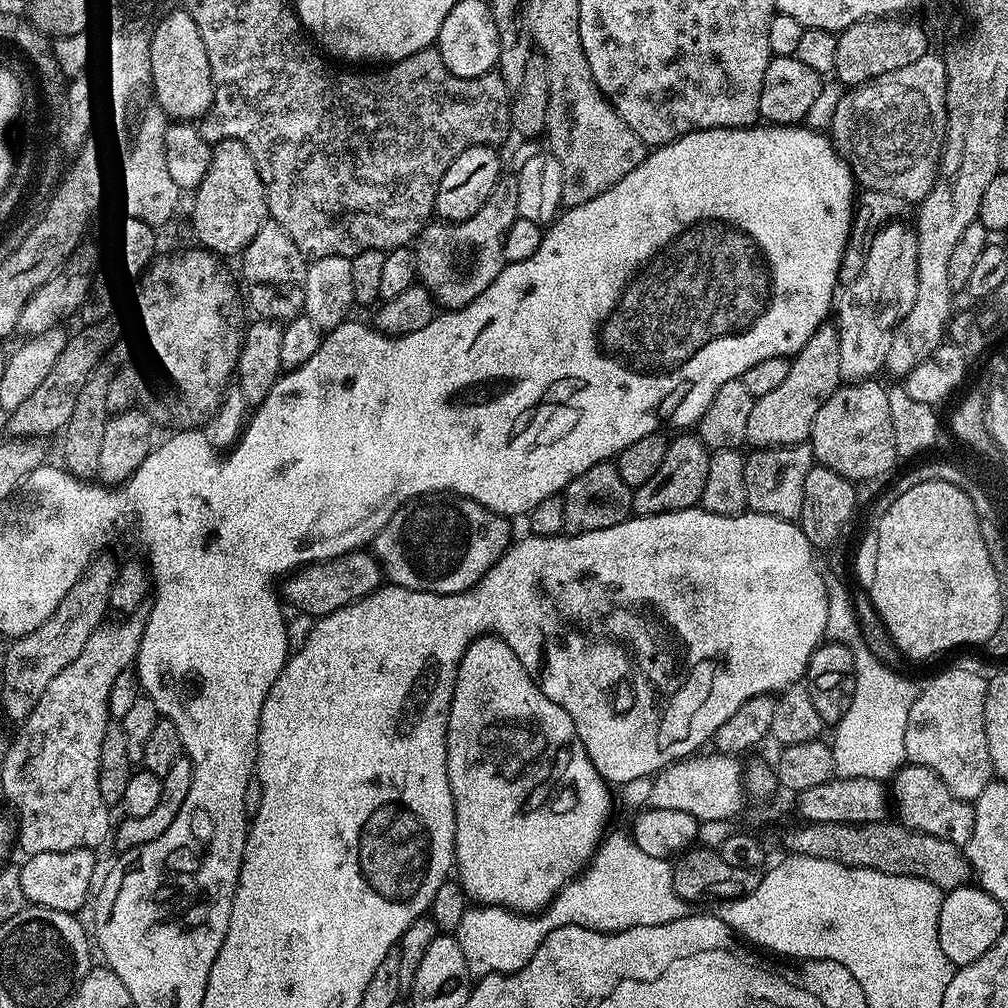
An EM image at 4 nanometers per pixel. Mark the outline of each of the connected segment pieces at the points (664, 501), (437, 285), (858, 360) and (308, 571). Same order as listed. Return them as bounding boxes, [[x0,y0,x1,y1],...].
[[633,435,709,517],[414,175,518,309],[834,222,918,381],[283,550,382,618]]

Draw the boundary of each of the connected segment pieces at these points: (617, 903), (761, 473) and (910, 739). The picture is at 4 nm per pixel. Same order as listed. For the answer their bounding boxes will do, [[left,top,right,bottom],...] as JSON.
[[454,835,690,978],[744,442,814,521],[904,668,993,802]]

